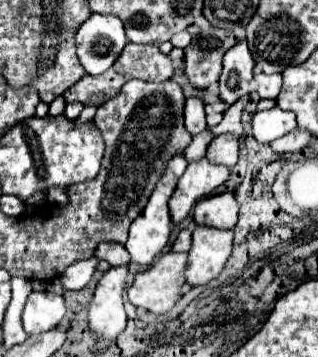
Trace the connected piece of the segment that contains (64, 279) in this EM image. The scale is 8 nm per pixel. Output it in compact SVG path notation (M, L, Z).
M98 258L80 260L80 262L72 264L72 266L68 266L66 272L60 276L62 288L64 290L72 290L72 292L82 290L90 282L90 278L96 272L96 268L98 268Z

